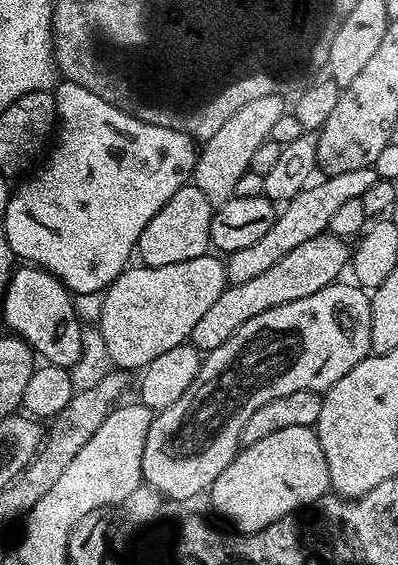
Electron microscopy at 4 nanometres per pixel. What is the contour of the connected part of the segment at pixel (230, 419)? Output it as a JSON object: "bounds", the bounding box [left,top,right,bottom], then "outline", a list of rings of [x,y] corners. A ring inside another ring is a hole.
{"bounds":[142,282,371,501],"outline":[[[342,282],[329,283],[324,289],[320,289],[320,293],[312,293],[312,297],[300,297],[300,301],[288,301],[288,305],[276,305],[276,309],[268,309],[264,313],[252,317],[252,321],[244,321],[244,325],[240,325],[240,329],[236,329],[236,333],[232,333],[232,337],[228,337],[228,341],[224,341],[224,345],[205,352],[200,365],[200,373],[196,373],[196,381],[192,381],[192,385],[188,385],[184,397],[180,397],[180,401],[176,401],[176,405],[168,405],[168,409],[157,412],[148,429],[148,441],[144,441],[144,461],[142,462],[142,478],[146,485],[155,487],[161,495],[165,495],[171,501],[194,499],[201,491],[202,494],[209,492],[210,486],[216,481],[216,477],[220,477],[220,473],[224,473],[224,469],[228,469],[228,465],[238,454],[240,433],[244,429],[244,424],[248,422],[248,417],[252,417],[252,413],[256,413],[256,409],[260,409],[260,405],[268,405],[268,401],[276,401],[276,397],[288,397],[288,393],[296,393],[297,391],[325,393],[329,387],[336,385],[336,381],[340,381],[340,377],[344,377],[344,373],[348,373],[348,369],[352,369],[361,359],[371,354],[371,296],[353,282]]]}

